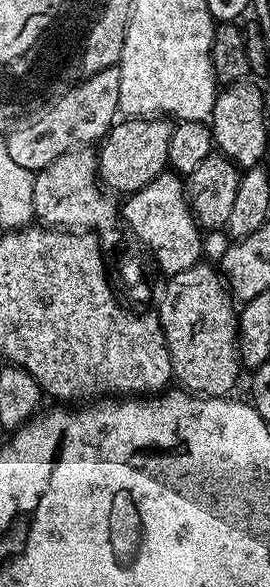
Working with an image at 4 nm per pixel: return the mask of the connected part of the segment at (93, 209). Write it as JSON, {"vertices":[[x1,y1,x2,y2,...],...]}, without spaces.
{"vertices":[[74,149,59,157,49,167,36,172,33,177,33,214,44,226,50,229,60,229,66,233,98,233,100,242,106,252,113,251,121,243,121,235,117,232,119,227,119,211,108,199,108,194,101,195,97,173,97,155,89,149]]}

